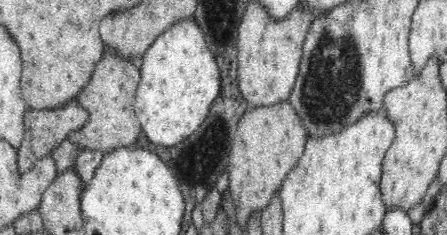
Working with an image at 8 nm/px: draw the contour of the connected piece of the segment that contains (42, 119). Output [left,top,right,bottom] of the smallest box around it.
[17,100,89,172]

